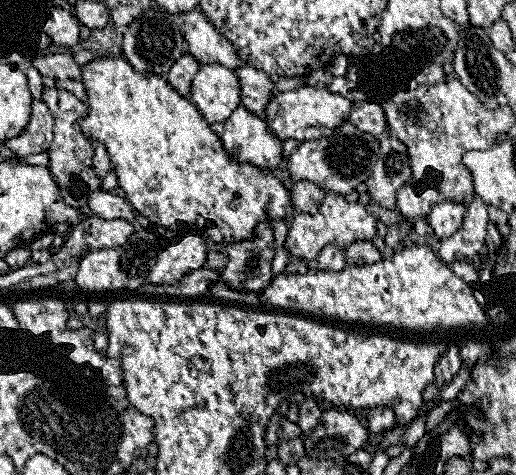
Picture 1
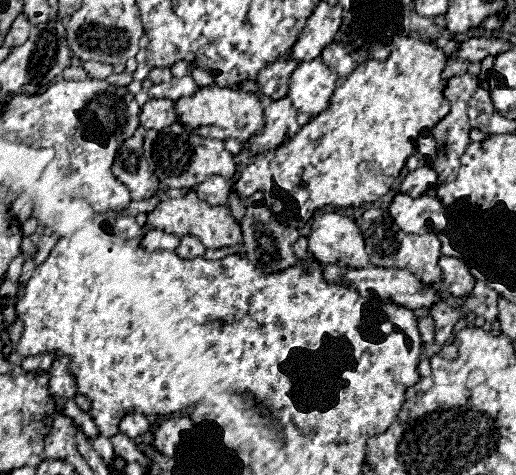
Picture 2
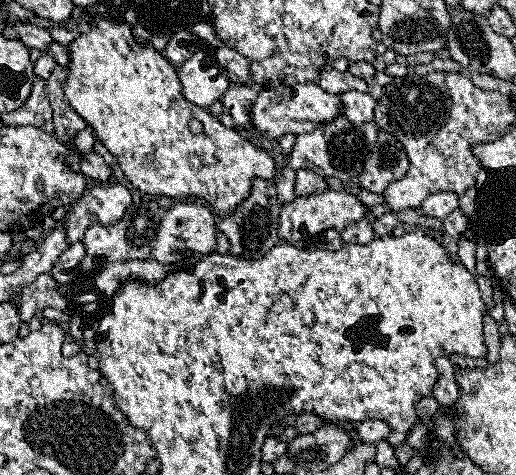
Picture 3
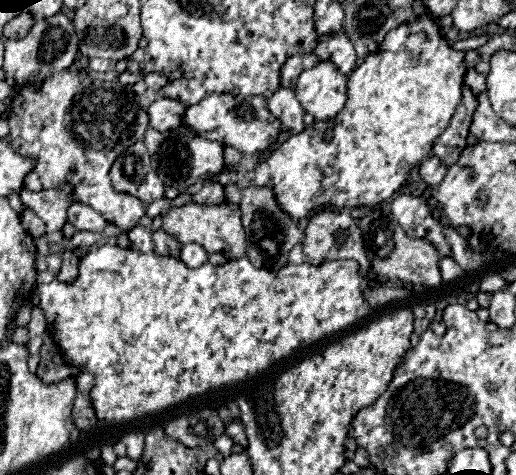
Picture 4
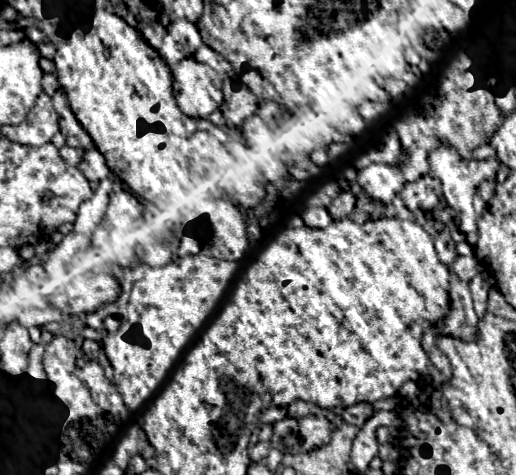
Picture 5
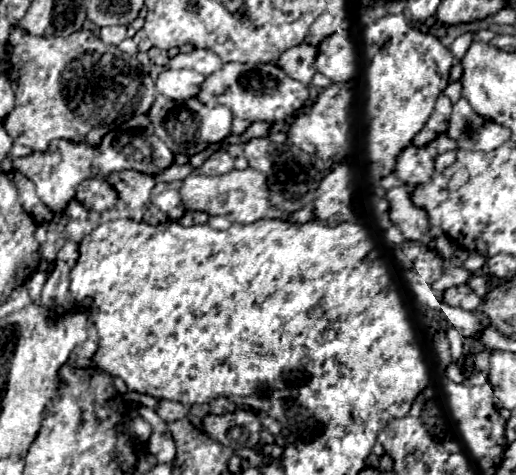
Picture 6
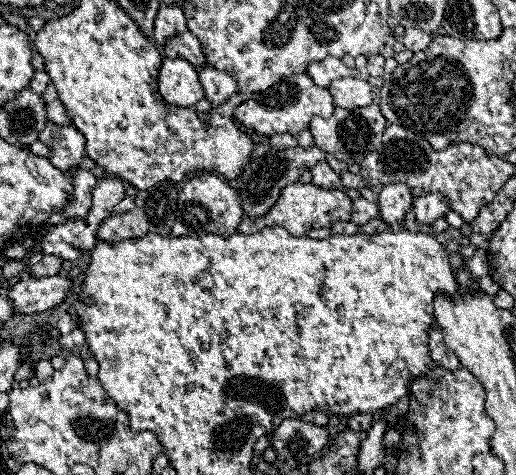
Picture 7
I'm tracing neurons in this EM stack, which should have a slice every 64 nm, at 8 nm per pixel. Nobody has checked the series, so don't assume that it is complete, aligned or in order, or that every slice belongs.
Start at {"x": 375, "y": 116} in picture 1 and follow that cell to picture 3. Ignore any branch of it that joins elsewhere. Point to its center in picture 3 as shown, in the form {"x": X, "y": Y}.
{"x": 359, "y": 106}

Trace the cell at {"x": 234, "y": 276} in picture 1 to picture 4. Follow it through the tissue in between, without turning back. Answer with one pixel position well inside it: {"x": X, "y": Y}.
{"x": 270, "y": 234}

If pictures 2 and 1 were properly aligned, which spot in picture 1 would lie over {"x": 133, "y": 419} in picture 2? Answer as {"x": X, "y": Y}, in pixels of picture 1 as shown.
{"x": 377, "y": 412}

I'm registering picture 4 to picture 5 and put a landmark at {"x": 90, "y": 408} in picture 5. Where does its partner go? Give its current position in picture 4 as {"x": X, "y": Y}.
{"x": 437, "y": 374}

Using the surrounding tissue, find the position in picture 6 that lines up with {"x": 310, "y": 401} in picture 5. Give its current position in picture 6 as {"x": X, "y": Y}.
{"x": 211, "y": 397}

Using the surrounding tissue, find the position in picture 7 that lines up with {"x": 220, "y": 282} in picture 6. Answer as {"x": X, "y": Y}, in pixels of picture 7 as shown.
{"x": 311, "y": 291}

